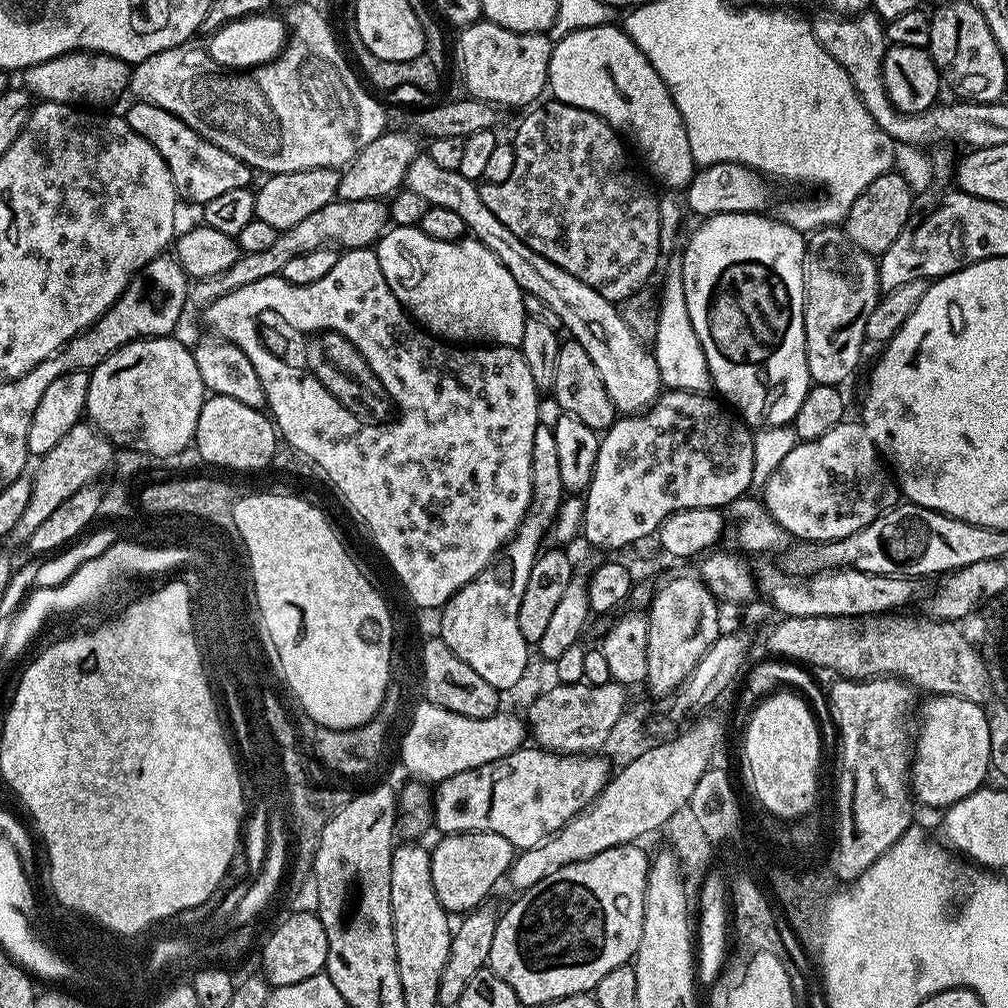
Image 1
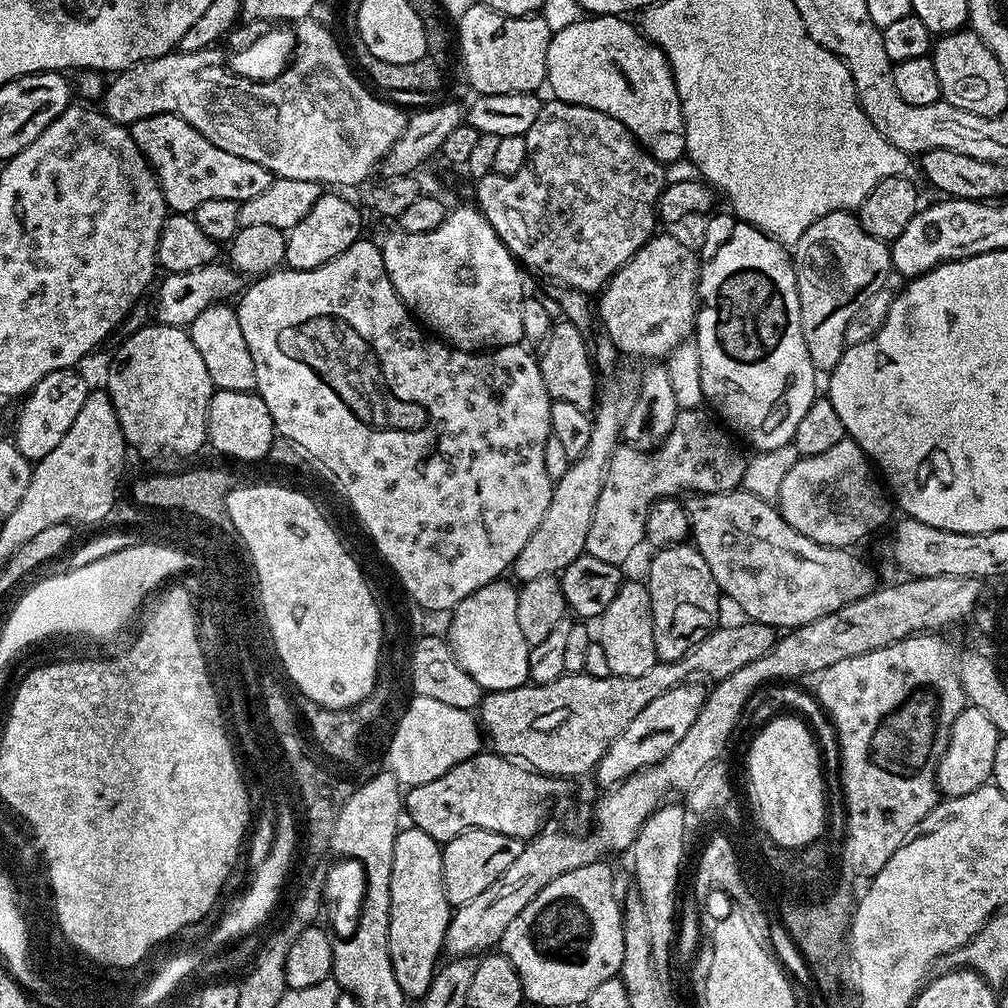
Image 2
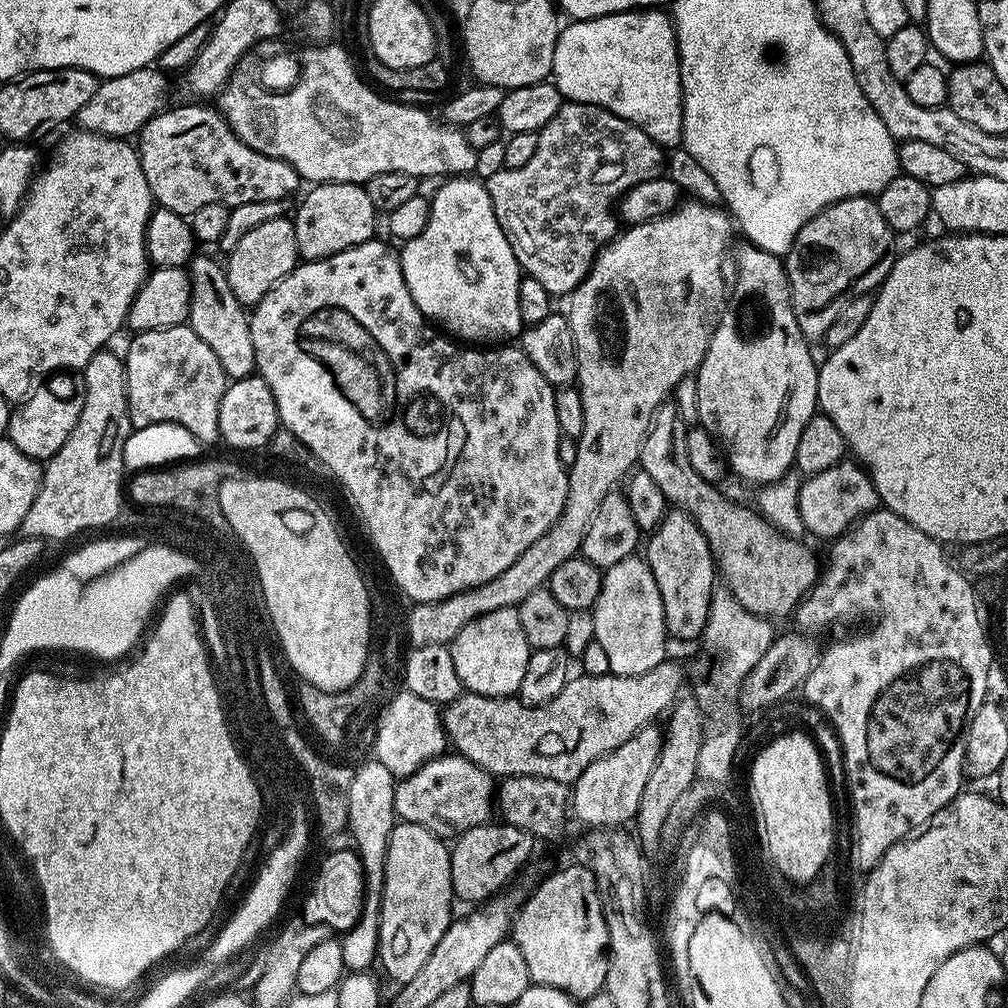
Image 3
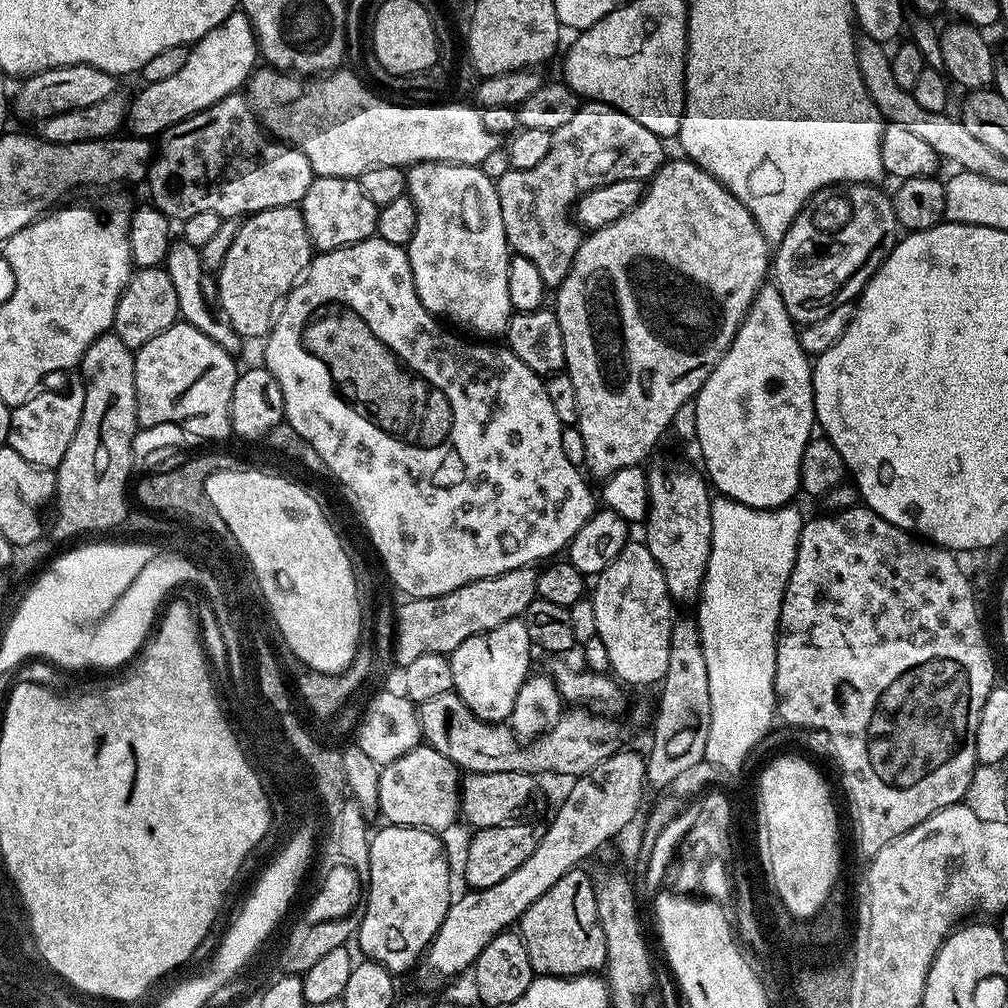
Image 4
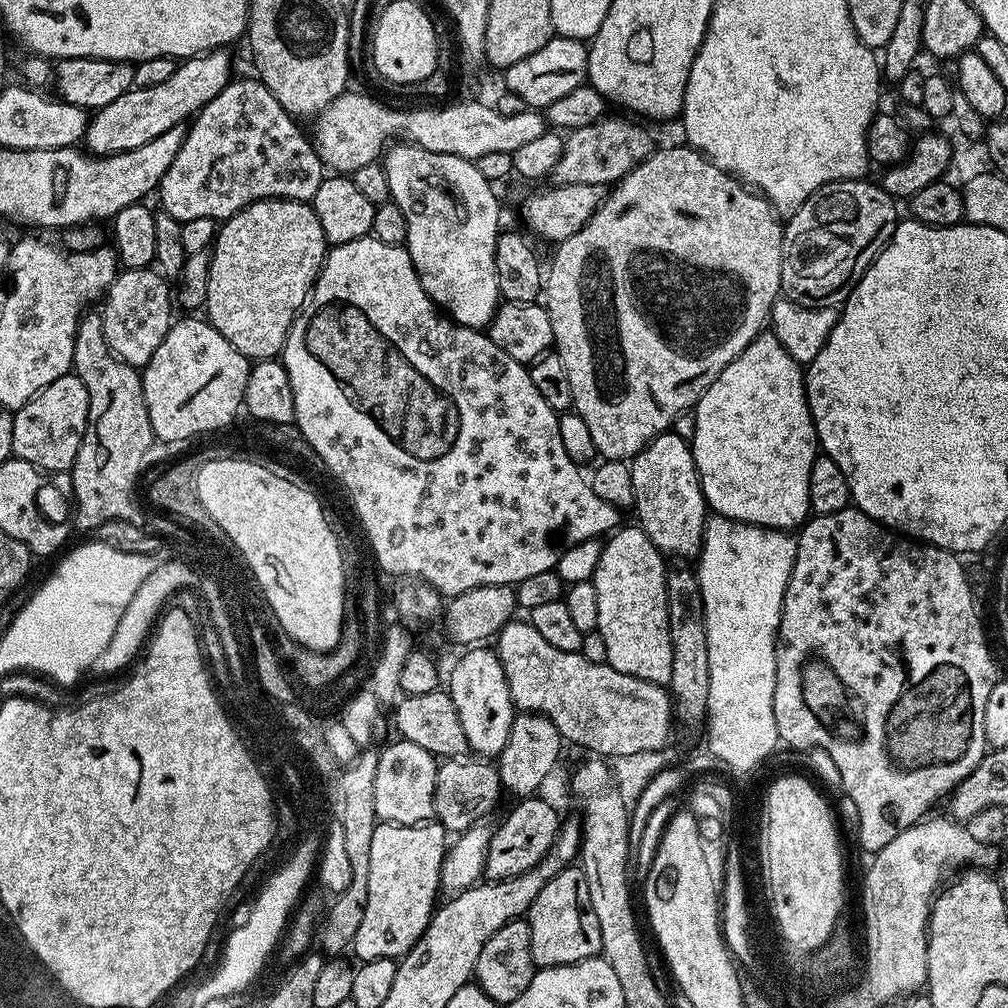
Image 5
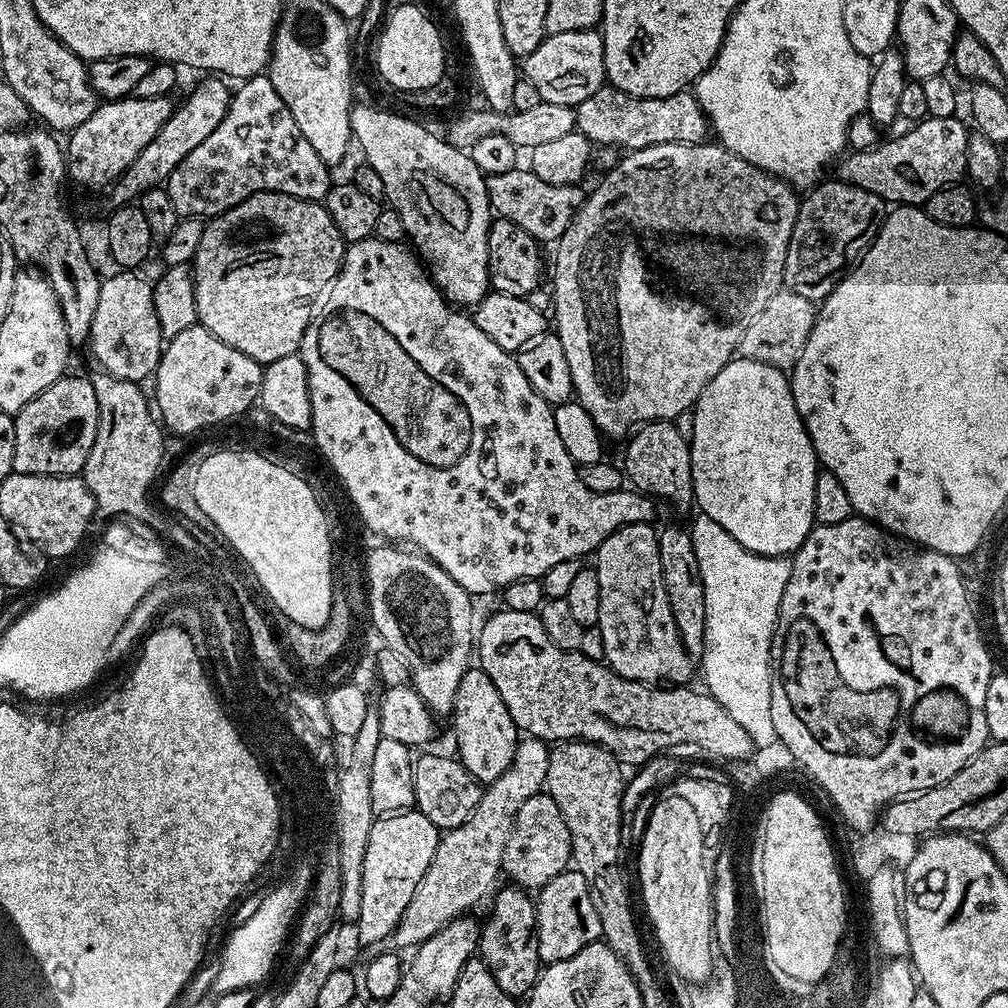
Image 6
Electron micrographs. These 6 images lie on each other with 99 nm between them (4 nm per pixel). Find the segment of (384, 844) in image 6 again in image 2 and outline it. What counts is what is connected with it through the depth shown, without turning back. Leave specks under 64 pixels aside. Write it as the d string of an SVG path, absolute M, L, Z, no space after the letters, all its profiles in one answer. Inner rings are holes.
M415 826L401 827L394 842L394 862L390 870L390 962L394 966L394 978L398 978L398 986L402 986L405 996L421 998L427 994L431 980L434 978L444 952L444 939L448 922L452 919L453 909L446 898L446 890L442 882L442 844L430 838Z

